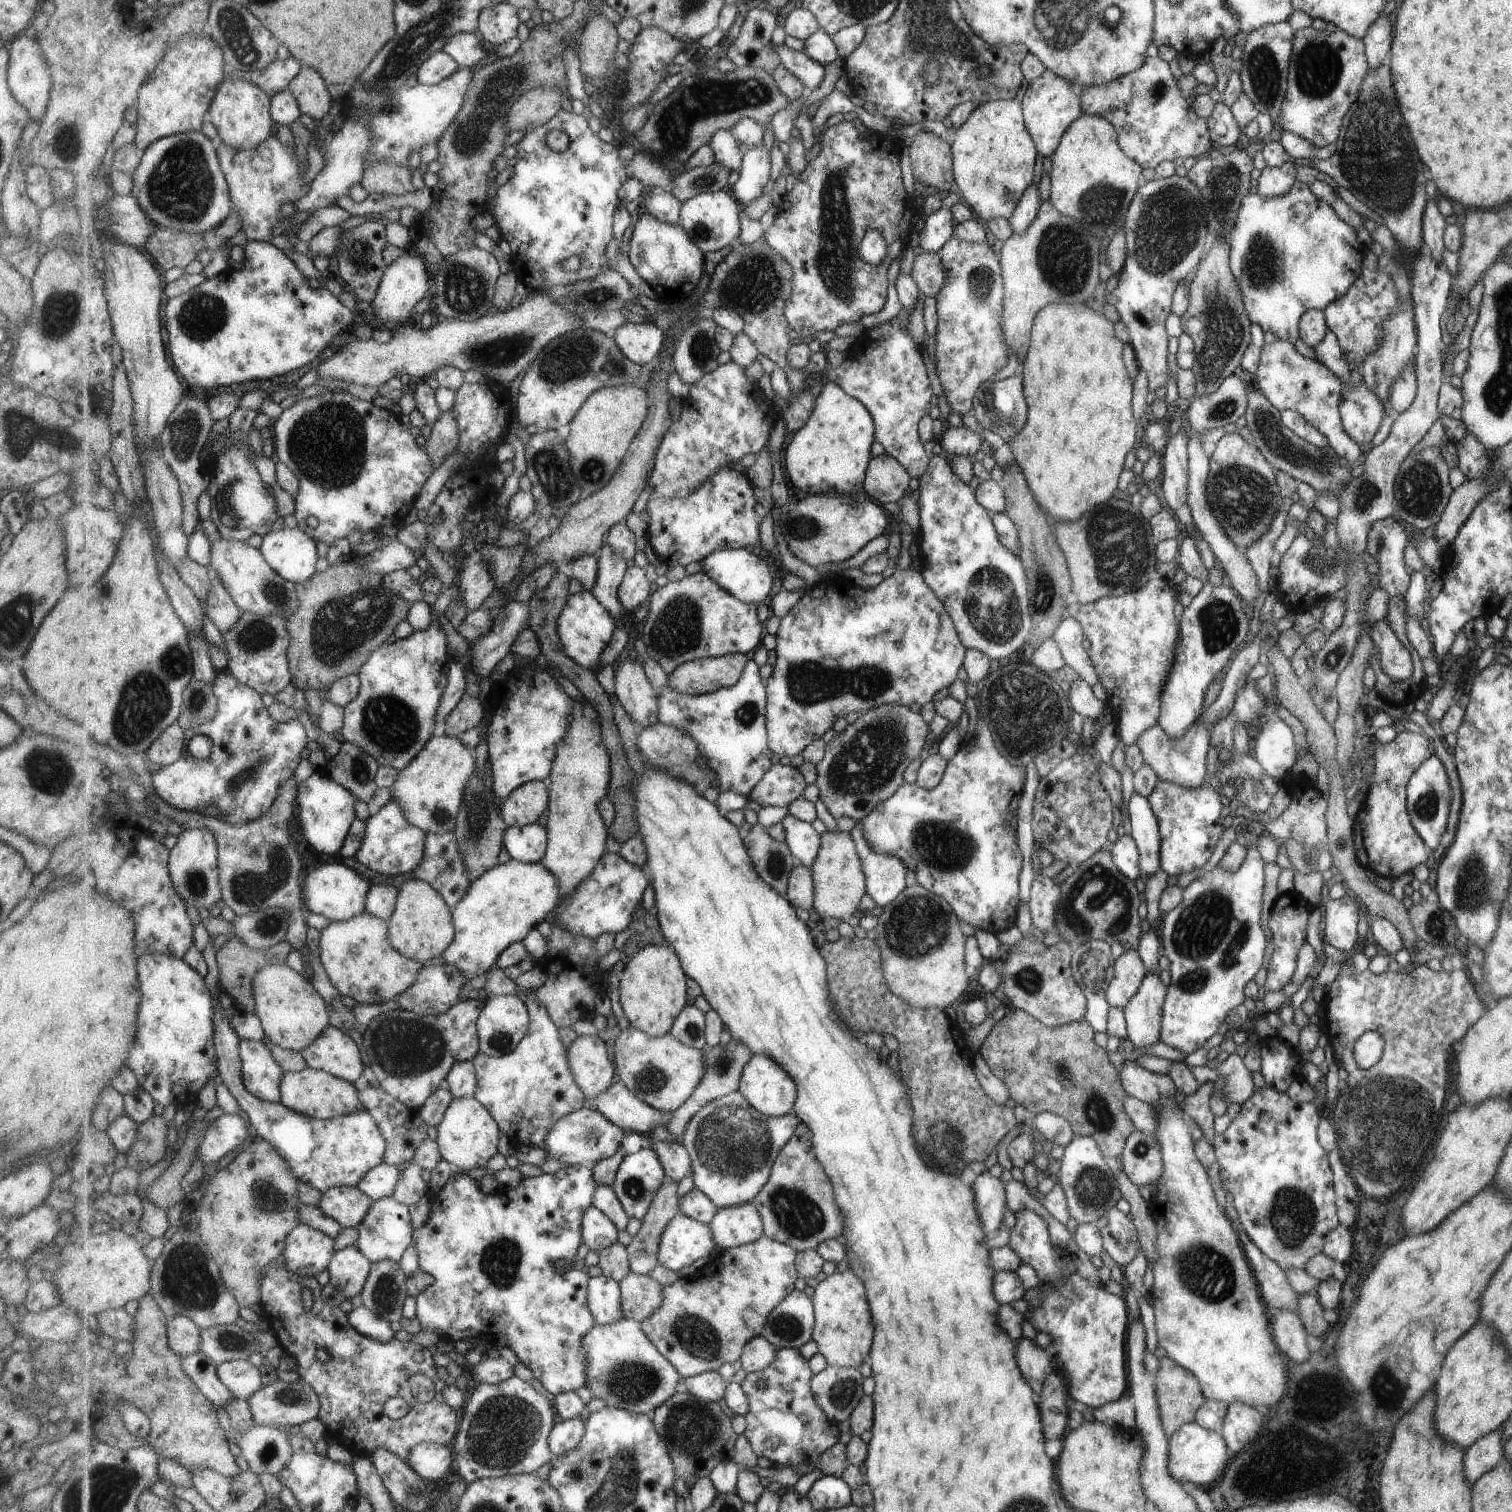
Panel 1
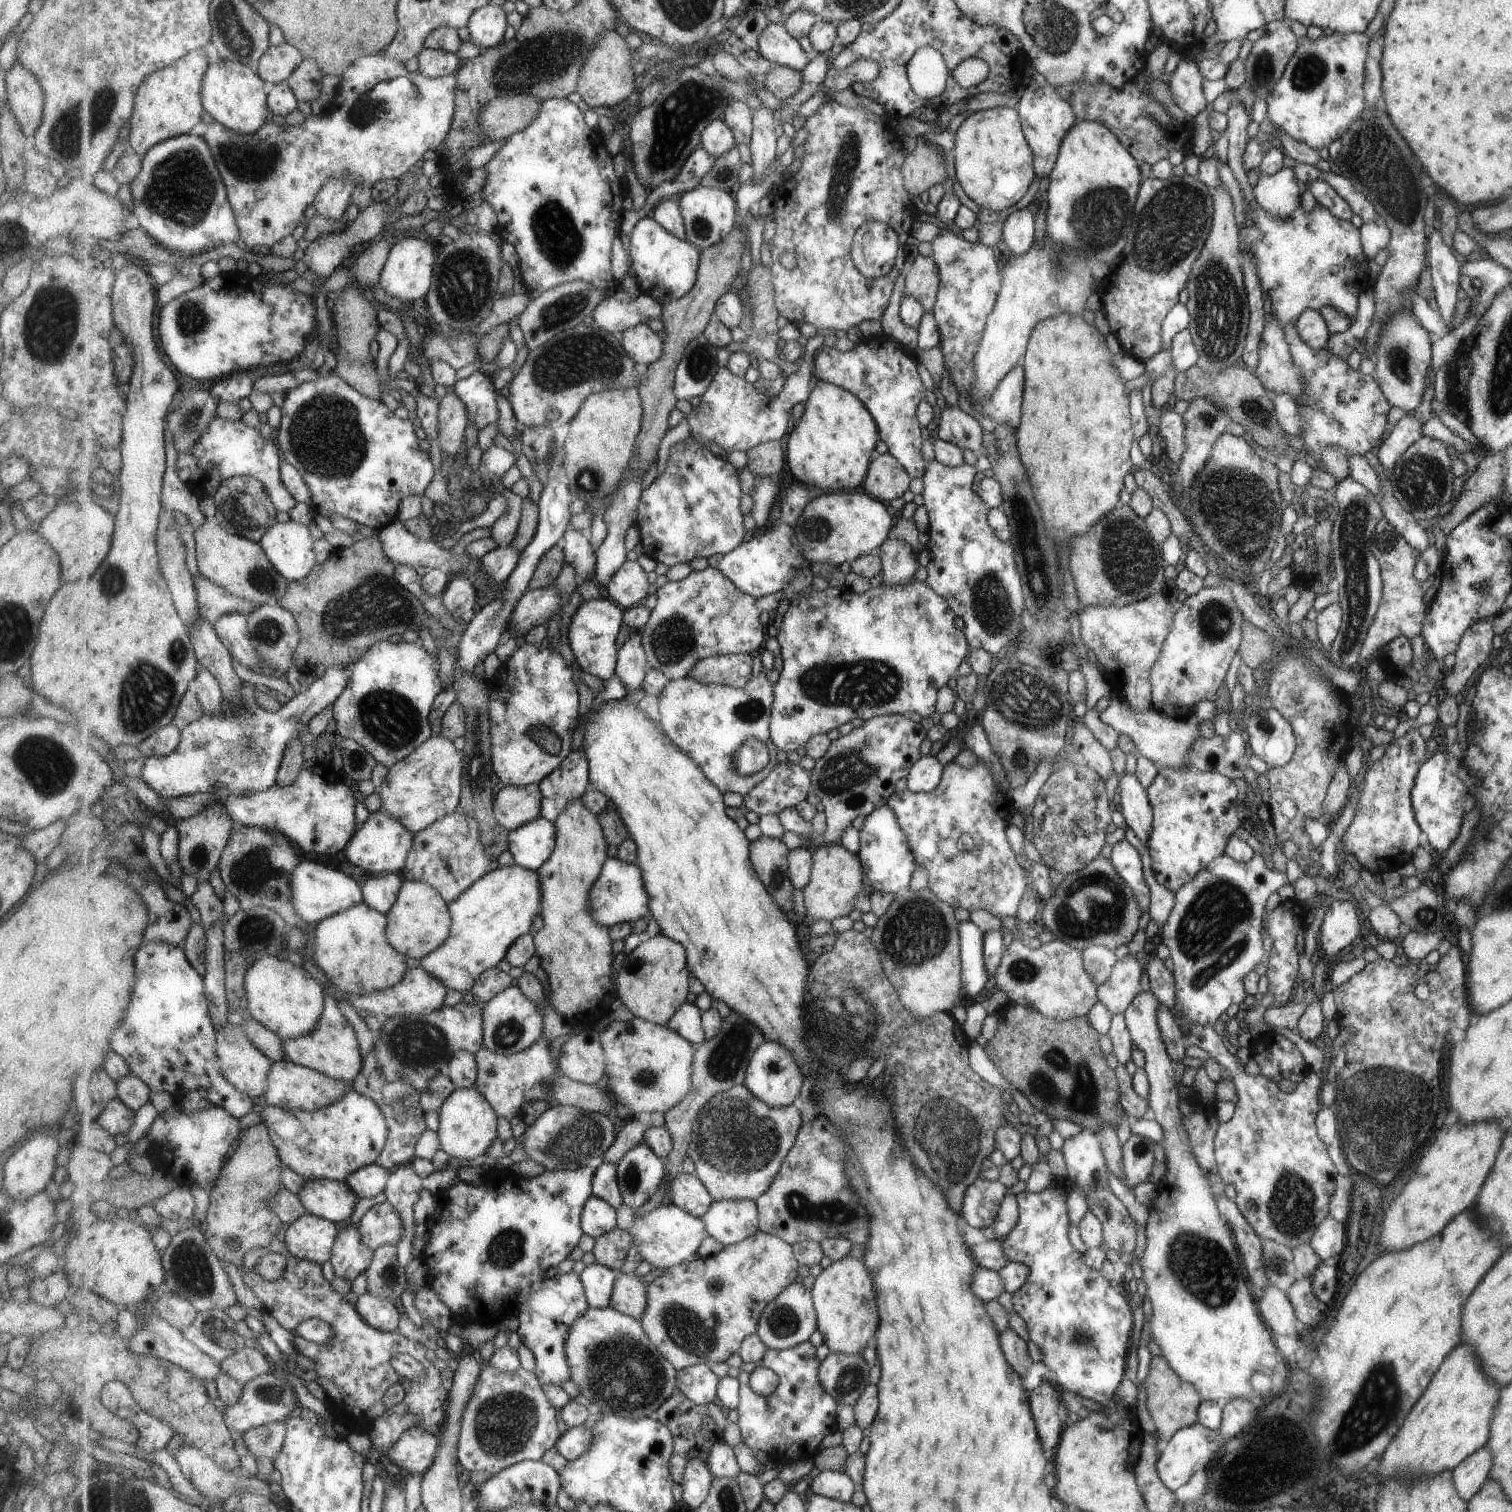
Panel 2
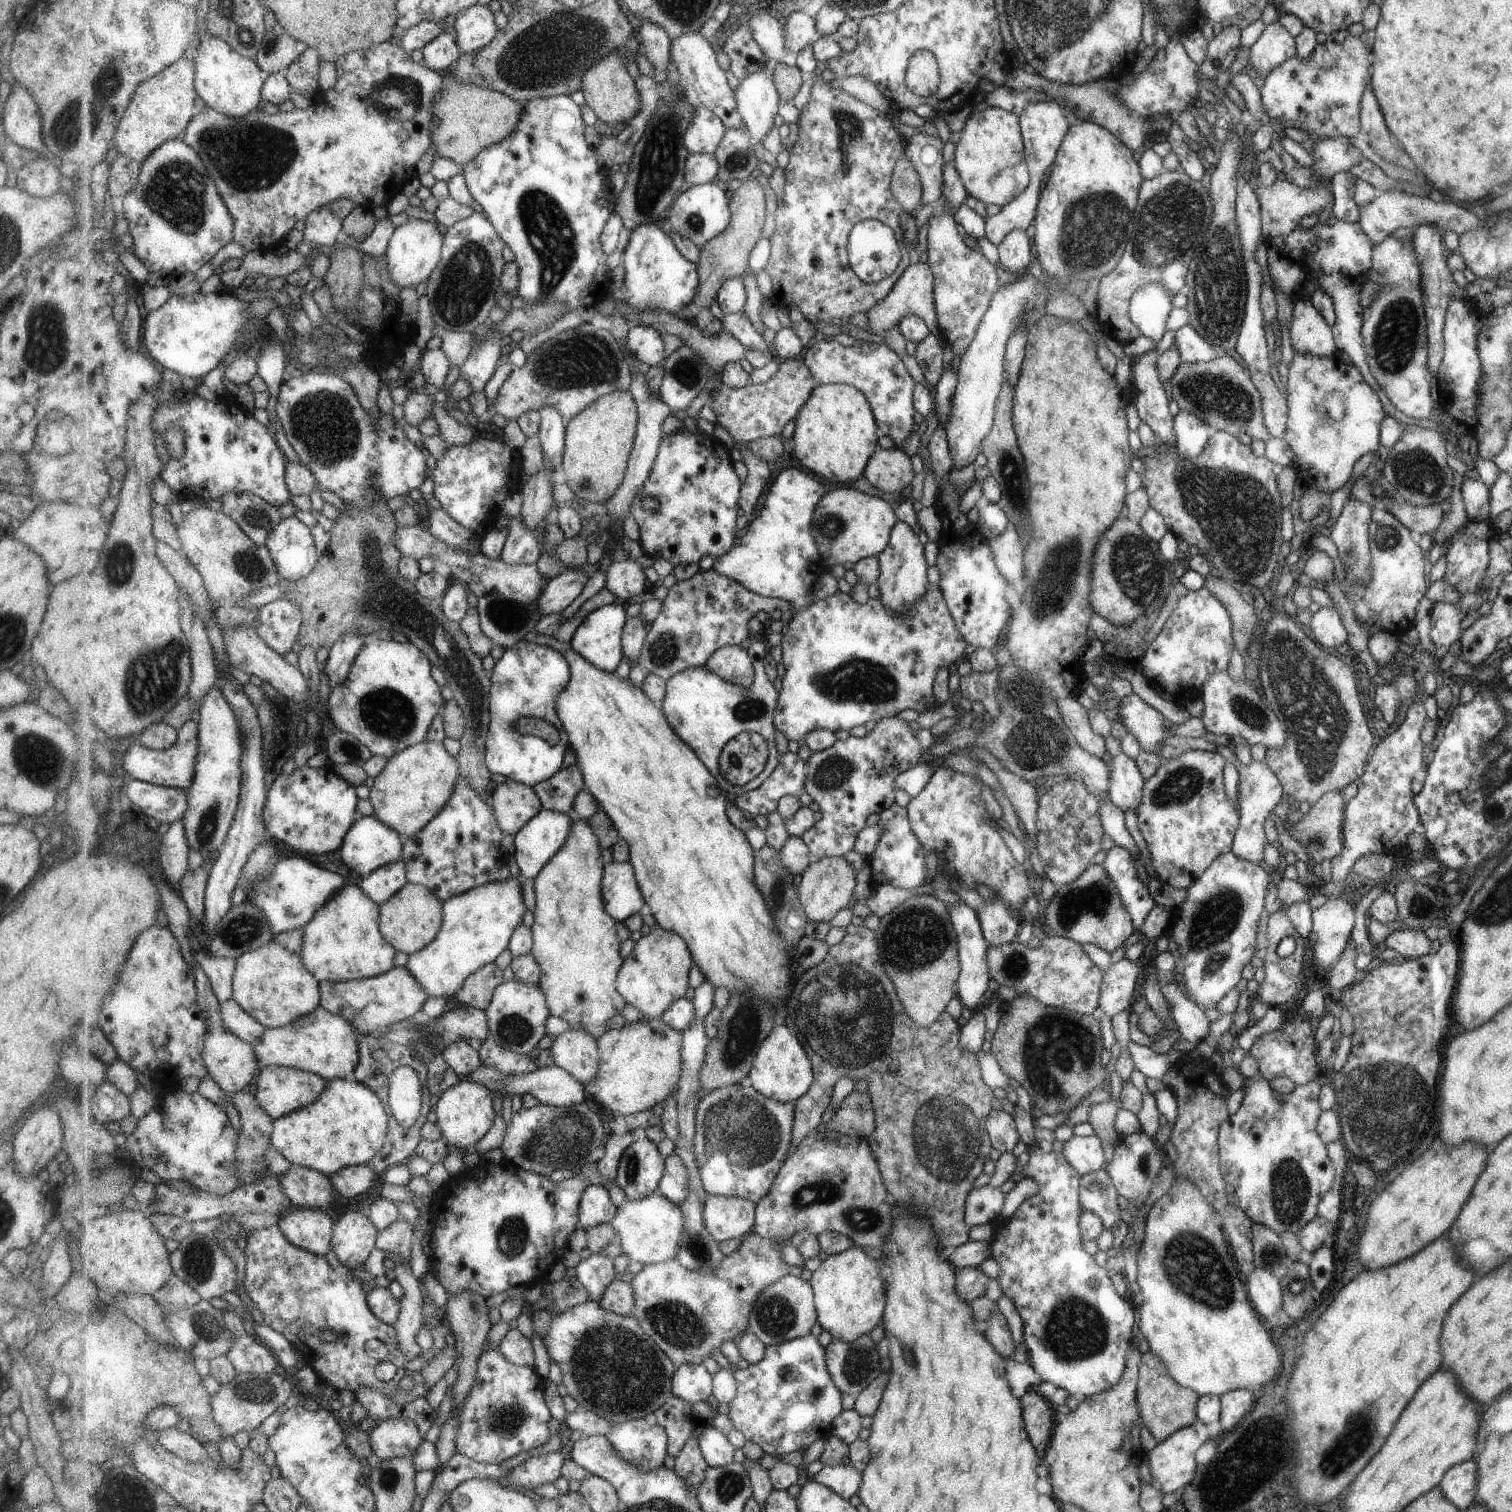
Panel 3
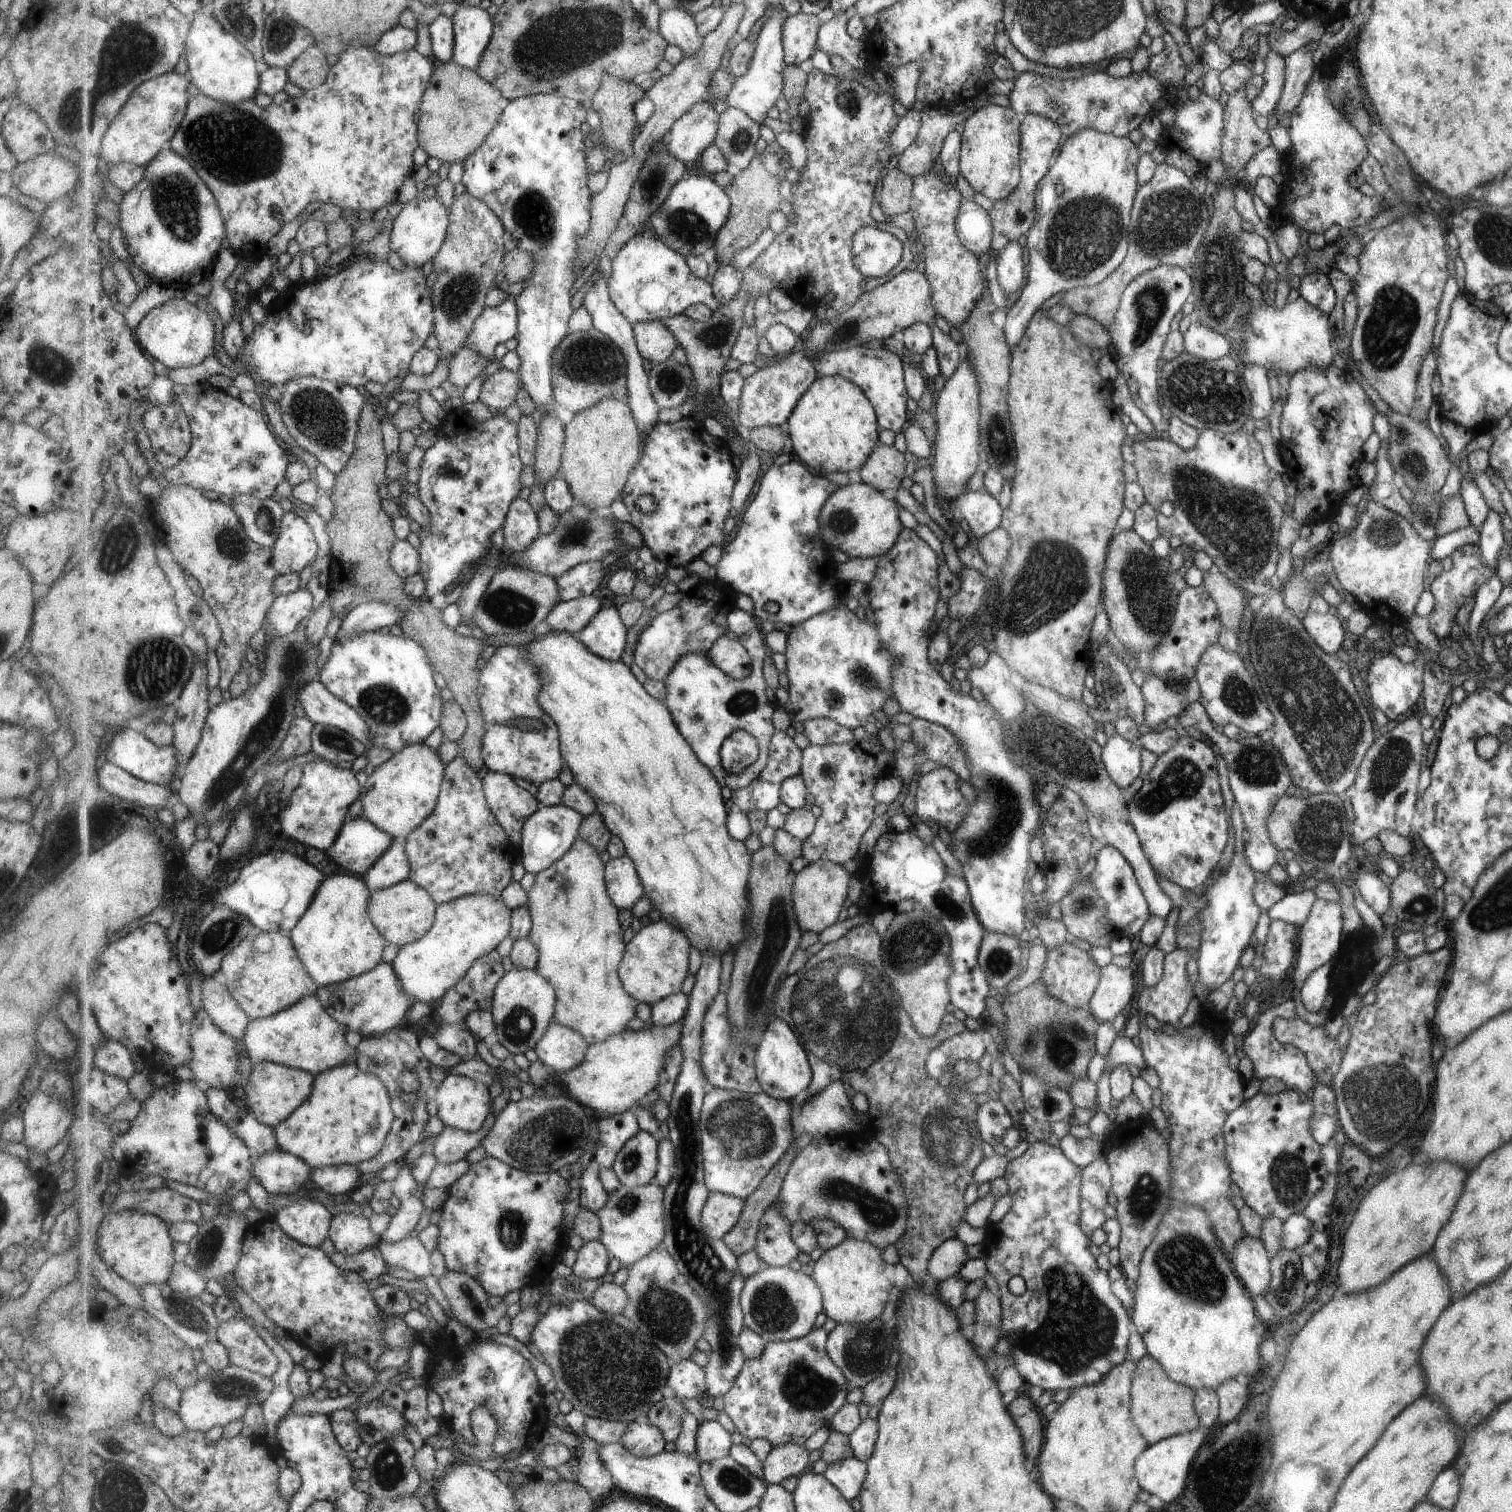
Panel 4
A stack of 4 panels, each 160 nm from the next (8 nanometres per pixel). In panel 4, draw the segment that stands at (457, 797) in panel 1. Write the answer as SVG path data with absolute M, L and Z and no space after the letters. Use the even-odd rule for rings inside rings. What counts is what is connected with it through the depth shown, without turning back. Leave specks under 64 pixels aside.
M423 743L408 745L375 768L367 778L361 795L362 816L392 834L395 839L407 838L436 809L445 773L446 764L441 760L438 749L429 748Z

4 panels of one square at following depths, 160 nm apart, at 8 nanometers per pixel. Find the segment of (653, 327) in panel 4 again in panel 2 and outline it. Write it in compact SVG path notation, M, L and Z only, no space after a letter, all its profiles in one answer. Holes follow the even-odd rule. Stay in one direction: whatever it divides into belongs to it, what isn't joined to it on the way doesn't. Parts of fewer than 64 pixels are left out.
M646 323L628 328L622 336L624 347L636 363L650 365L662 357L664 340Z

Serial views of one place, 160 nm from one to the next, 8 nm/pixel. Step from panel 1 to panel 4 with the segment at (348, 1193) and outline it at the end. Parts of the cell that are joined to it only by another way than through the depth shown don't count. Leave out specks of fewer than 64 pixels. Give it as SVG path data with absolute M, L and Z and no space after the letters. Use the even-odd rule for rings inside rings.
M279 1146L257 1157L252 1174L270 1195L292 1194L312 1180L312 1166Z

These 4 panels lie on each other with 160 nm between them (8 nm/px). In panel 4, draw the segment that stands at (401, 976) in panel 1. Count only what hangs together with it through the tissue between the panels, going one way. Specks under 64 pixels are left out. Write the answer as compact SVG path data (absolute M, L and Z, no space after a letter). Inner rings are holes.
M331 875L321 884L309 910L290 932L300 959L319 988L345 982L382 962L388 942L370 913L372 891L357 876Z

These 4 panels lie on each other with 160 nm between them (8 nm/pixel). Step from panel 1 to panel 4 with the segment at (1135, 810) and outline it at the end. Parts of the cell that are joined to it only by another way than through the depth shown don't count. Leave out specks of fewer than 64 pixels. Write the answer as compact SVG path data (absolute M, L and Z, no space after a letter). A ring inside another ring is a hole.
M1115 734L1107 739L1100 754L1111 780L1124 791L1139 776L1140 746Z

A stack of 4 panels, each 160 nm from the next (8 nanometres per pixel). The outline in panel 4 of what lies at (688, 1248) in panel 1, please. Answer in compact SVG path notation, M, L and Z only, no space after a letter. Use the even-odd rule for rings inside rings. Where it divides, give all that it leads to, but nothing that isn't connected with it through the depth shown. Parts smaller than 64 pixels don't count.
M655 1181L640 1187L628 1187L621 1184L618 1190L609 1193L608 1203L600 1210L599 1216L604 1232L601 1241L608 1248L611 1256L619 1259L624 1265L635 1264L652 1250L663 1245L667 1220L664 1189Z

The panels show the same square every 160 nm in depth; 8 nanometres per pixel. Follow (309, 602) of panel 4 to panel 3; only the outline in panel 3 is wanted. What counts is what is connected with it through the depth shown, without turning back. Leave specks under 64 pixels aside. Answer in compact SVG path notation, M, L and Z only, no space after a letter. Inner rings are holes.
M277 599L260 609L260 619L256 622L256 633L279 654L292 658L291 648L298 642L298 636L304 623L304 614L300 605L284 599Z

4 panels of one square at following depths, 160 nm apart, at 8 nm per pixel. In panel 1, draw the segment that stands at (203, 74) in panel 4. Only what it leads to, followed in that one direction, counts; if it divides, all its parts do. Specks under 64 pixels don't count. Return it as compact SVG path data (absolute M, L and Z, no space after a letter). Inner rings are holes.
M229 74L221 83L208 113L223 144L241 151L258 147L276 134L276 124L272 117L272 97L267 96L260 86L243 79L235 79Z

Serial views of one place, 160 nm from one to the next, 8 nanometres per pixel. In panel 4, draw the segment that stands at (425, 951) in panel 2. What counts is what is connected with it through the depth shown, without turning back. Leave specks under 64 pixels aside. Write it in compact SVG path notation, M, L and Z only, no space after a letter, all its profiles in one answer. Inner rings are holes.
M411 879L380 891L372 891L371 895L370 913L373 922L387 942L396 944L399 948L423 938L429 932L436 921L437 909L438 904L428 889Z

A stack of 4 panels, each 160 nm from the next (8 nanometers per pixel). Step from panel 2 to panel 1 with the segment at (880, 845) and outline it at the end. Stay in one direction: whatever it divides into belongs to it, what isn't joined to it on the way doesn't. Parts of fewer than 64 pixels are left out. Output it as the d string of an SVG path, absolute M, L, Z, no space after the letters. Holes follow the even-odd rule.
M855 825L850 831L860 852L868 894L877 905L885 907L905 888L905 874L910 870L894 856L878 853L869 844L863 825Z

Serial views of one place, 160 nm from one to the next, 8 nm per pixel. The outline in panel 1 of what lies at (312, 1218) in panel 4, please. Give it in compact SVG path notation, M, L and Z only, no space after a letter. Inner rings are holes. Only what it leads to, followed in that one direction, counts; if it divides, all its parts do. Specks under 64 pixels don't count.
M301 1223L289 1234L282 1260L291 1272L302 1277L316 1277L319 1272L328 1270L335 1253L332 1236Z

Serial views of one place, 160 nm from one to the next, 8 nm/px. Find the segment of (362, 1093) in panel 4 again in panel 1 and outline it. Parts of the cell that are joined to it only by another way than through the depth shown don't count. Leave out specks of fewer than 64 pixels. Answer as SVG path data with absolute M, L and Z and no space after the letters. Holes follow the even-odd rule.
M219 1002L216 1006L218 1009L214 1014L214 1023L220 1080L237 1100L241 1110L248 1115L257 1136L268 1140L285 1157L300 1181L313 1185L321 1192L325 1193L339 1185L357 1187L370 1170L384 1162L388 1147L380 1124L370 1112L370 1105L365 1111L323 1120L294 1111L283 1103L258 1099L245 1086L242 1078L243 1061L238 1047L241 1038L230 1020L223 1016Z

